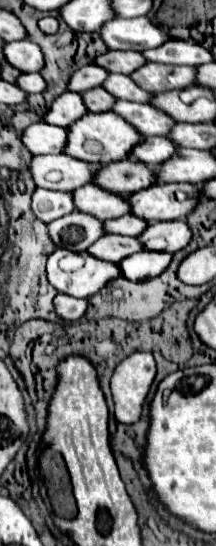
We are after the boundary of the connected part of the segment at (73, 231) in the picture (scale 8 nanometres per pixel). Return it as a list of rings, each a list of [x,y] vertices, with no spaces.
[[[76,210],[74,214],[68,214],[50,222],[46,228],[56,248],[66,248],[74,252],[86,252],[92,242],[104,236],[104,228],[98,218]]]

